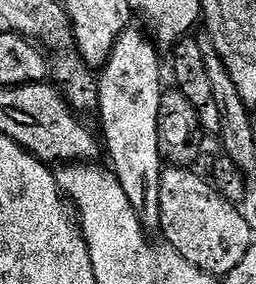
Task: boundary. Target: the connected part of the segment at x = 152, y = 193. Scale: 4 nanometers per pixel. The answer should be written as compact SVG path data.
M125 29L99 72L98 116L100 115L102 147L106 159L108 155L112 162L110 170L121 183L144 230L152 233L160 225L162 160L158 149L158 105L162 86L160 87L160 61L156 57L157 44L143 30L140 31Z

